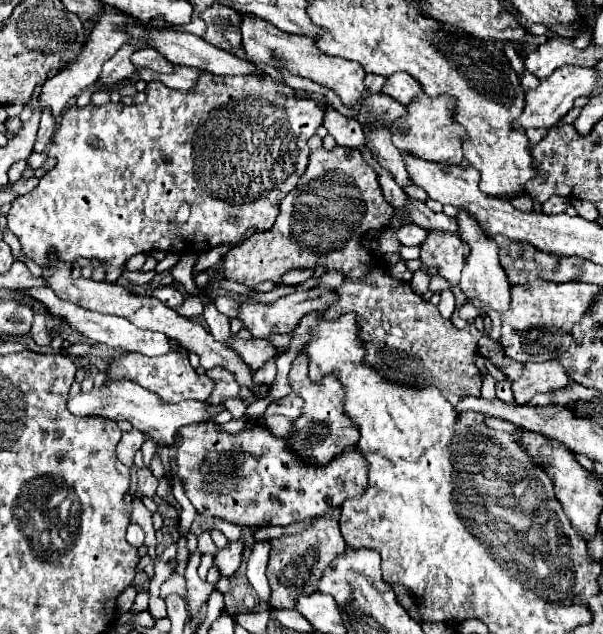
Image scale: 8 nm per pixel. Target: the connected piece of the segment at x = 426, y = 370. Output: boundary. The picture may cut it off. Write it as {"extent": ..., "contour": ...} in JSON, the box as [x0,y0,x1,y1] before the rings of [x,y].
{"extent":[224,145,482,405],"contour":[[[336,145],[334,149],[316,149],[310,155],[310,163],[306,173],[300,177],[298,185],[282,199],[280,203],[280,215],[276,217],[274,227],[268,233],[256,233],[238,247],[230,249],[224,257],[224,275],[230,281],[244,283],[248,287],[254,287],[262,281],[274,281],[276,285],[282,283],[282,277],[290,269],[336,269],[344,275],[342,285],[336,289],[338,301],[330,305],[324,311],[326,321],[334,321],[340,315],[347,312],[356,314],[358,323],[358,337],[364,345],[364,359],[370,361],[370,367],[374,367],[384,379],[390,379],[394,383],[410,385],[410,387],[448,387],[448,401],[452,405],[458,405],[458,401],[466,397],[480,397],[480,385],[482,379],[478,377],[478,367],[474,365],[472,353],[476,349],[478,339],[482,333],[476,329],[475,318],[478,316],[478,309],[472,304],[464,304],[459,308],[459,316],[472,323],[464,329],[458,329],[452,325],[450,319],[444,319],[430,301],[424,301],[420,295],[412,291],[412,287],[404,281],[396,281],[388,275],[386,261],[380,255],[374,255],[364,247],[366,231],[384,229],[390,225],[394,217],[394,207],[384,199],[378,173],[374,167],[370,167],[360,151],[350,147]]]}

